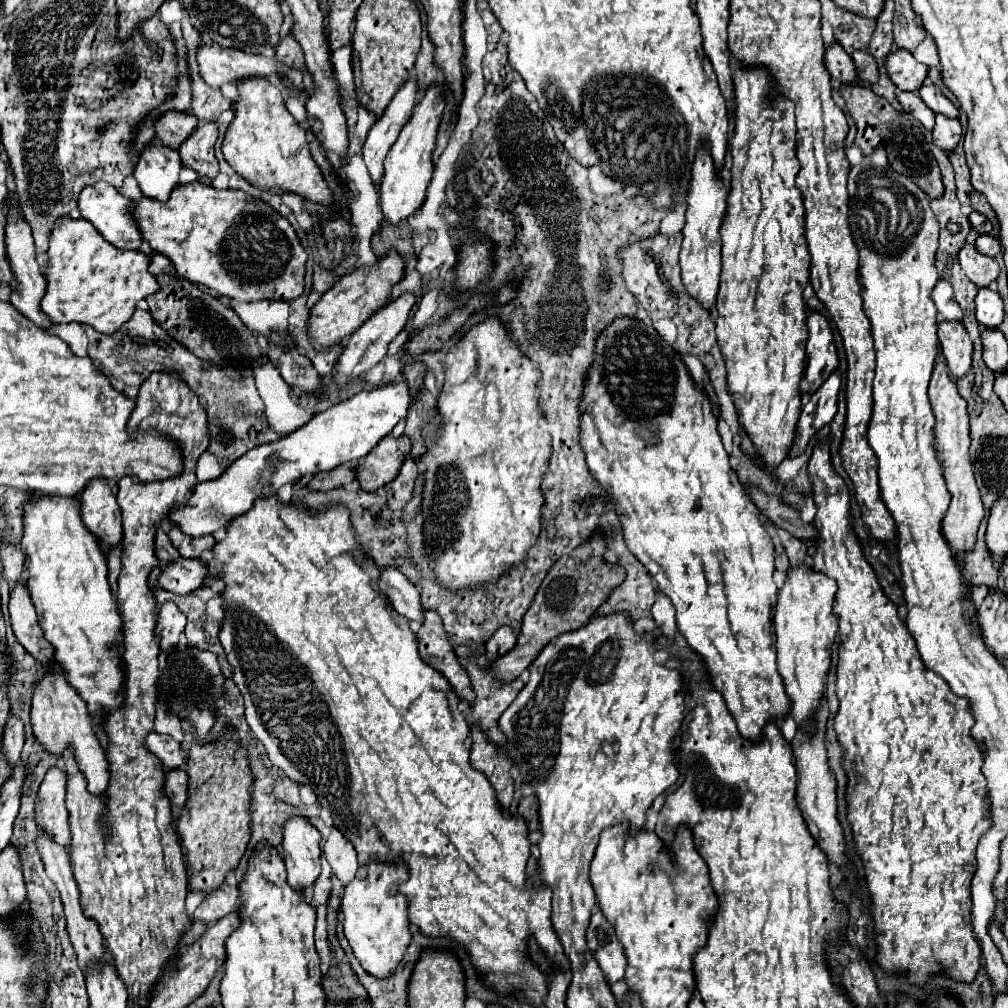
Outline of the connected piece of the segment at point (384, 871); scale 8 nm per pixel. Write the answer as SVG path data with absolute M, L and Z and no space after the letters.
M369 864L369 868L359 868L357 878L345 886L343 894L343 930L355 958L377 980L391 978L403 960L407 946L411 942L407 908L409 900L401 894L399 886L405 882L405 868L401 864L385 868L385 864Z

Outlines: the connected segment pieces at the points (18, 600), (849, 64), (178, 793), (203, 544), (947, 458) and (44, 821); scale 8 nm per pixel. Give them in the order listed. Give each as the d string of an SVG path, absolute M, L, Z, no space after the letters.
M13 588L9 602L11 626L19 644L43 666L53 664L53 646L43 638L41 626L35 616L35 608L27 588Z
M833 44L831 48L827 48L825 66L827 66L831 78L839 80L841 84L855 84L857 82L855 64L853 64L851 56L845 54L845 50L839 44Z
M183 768L177 770L169 770L165 776L165 794L171 800L173 806L183 808L189 794L187 794L187 786L189 786L189 776Z
M175 528L169 532L169 538L173 542L173 546L179 550L181 558L201 558L205 552L209 552L215 544L213 536L199 536L199 538L191 538L191 536L181 536L181 532L177 532Z
M939 356L937 366L933 370L933 376L931 376L929 400L931 400L933 414L935 414L933 448L937 452L937 460L941 460L943 478L945 478L945 484L951 492L951 504L949 504L949 510L945 512L945 516L941 520L941 532L943 532L949 548L953 550L957 564L961 566L961 570L965 574L963 560L975 546L977 530L979 530L979 524L985 516L985 510L983 510L983 504L981 504L981 498L979 498L979 492L977 492L977 484L973 480L973 466L969 464L969 414L967 414L967 402L959 396L955 382L947 376L947 366L943 362L943 356Z
M51 768L41 782L39 796L35 800L35 822L41 826L57 844L69 848L71 832L69 832L69 812L65 808L67 794L67 778L61 768Z

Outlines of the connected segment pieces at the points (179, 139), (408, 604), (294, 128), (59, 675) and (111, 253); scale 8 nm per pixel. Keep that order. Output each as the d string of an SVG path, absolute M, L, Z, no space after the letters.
M167 112L155 122L155 132L157 132L157 138L165 146L179 150L179 146L195 132L197 124L199 124L199 120L195 118L195 114Z
M395 568L383 570L379 588L381 592L385 592L397 614L409 618L415 624L423 622L423 606L419 602L419 592L413 584L409 584L409 580L405 580L405 576L399 570Z
M267 78L241 80L237 84L241 100L235 102L235 120L231 122L225 140L223 156L249 184L271 192L293 192L301 198L333 206L333 194L315 164L305 130L285 108L279 88Z
M53 664L49 672L35 684L33 694L33 708L31 708L31 724L33 734L37 742L53 756L61 758L65 750L71 750L75 756L75 762L79 770L85 774L87 790L93 796L105 796L109 788L109 762L105 758L105 752L93 732L93 724L87 712L87 704L75 694L75 690L69 686L69 682L63 676L63 670Z
M61 216L59 220L55 220L47 256L49 256L49 260L47 260L47 268L43 272L43 276L47 278L47 290L41 300L41 310L47 314L47 318L53 324L77 322L77 324L93 326L101 334L113 334L125 324L125 320L129 320L129 316L133 314L139 300L143 300L149 294L155 294L159 290L155 276L147 270L149 258L145 254L113 248L113 244L109 244L105 238L101 238L101 234L91 222L83 218L73 220L71 216Z

